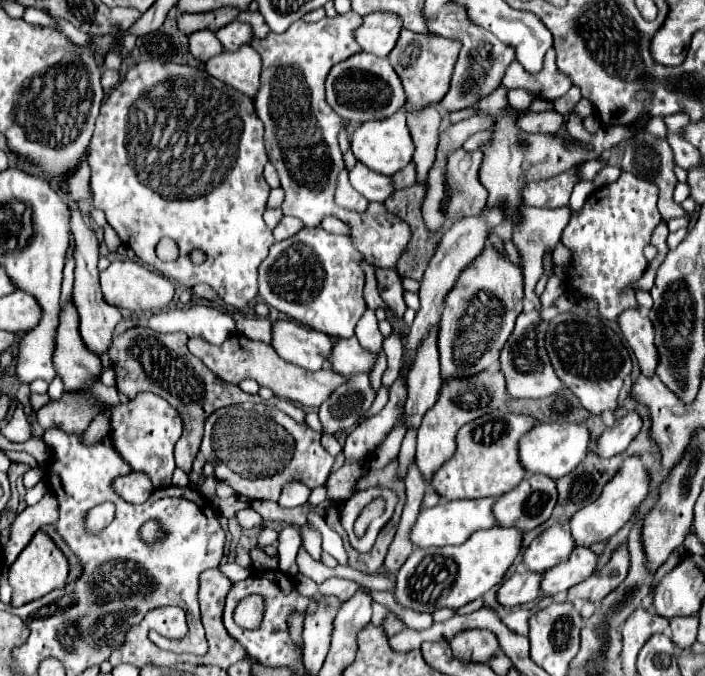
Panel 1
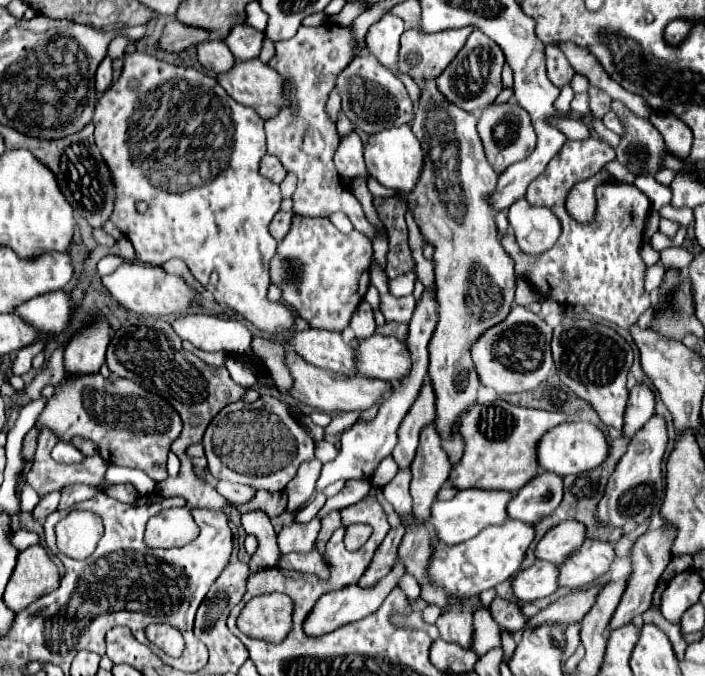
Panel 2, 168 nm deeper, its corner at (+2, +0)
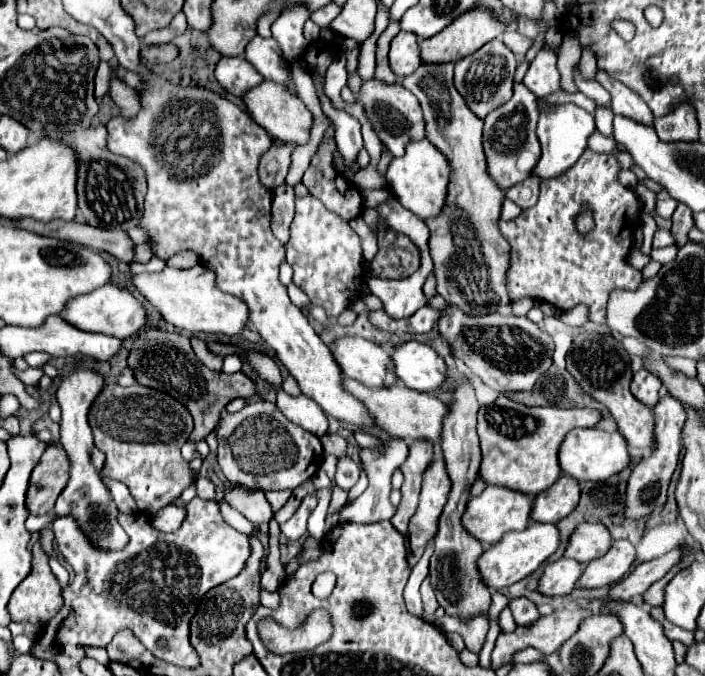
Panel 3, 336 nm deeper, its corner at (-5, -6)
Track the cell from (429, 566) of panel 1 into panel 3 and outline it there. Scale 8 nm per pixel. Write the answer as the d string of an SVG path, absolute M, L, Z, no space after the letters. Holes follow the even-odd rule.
M530 521L524 531L504 535L504 539L500 539L500 543L490 545L480 555L480 559L478 559L480 577L482 577L486 587L500 591L500 589L510 587L512 583L520 581L520 579L528 577L530 573L534 573L556 551L556 547L558 547L558 529L556 529L556 525L542 525L542 523Z

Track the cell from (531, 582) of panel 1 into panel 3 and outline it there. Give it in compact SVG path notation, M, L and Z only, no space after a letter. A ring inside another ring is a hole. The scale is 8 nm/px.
M558 559L556 563L548 563L536 585L536 591L546 597L564 597L576 587L582 569L584 567L574 559Z

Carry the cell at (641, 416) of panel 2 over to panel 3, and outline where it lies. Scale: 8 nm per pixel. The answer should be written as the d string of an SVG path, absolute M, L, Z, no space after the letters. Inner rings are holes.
M642 369L638 373L634 373L632 379L632 395L644 403L646 407L654 407L658 403L658 389L660 389L660 379L656 375L652 375L650 371Z

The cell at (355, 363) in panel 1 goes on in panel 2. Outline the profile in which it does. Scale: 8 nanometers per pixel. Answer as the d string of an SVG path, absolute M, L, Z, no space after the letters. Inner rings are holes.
M373 335L357 347L357 369L359 375L385 379L397 385L411 373L411 353L397 337Z

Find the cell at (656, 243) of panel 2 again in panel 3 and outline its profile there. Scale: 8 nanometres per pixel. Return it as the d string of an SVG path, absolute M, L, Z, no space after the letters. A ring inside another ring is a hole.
M656 229L652 247L654 249L660 249L660 247L668 247L668 245L676 245L676 239L672 239L672 233L670 231L664 231L664 229Z

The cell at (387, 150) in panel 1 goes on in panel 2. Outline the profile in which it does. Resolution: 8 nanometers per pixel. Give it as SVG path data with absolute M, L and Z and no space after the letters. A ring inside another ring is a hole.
M409 125L383 129L381 133L375 133L369 137L369 143L365 145L365 163L367 163L369 175L373 175L381 185L401 193L409 193L421 177L423 149L417 137L411 133Z

